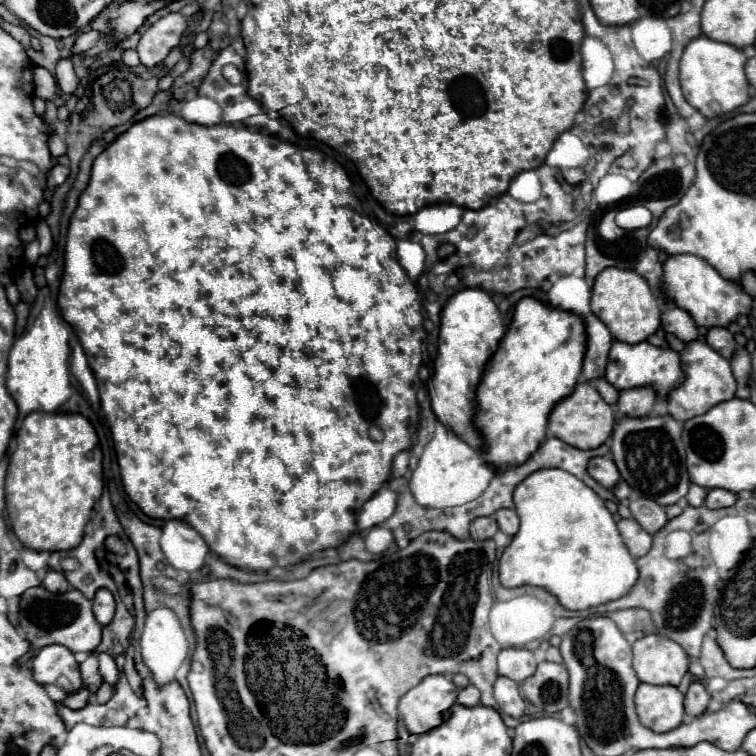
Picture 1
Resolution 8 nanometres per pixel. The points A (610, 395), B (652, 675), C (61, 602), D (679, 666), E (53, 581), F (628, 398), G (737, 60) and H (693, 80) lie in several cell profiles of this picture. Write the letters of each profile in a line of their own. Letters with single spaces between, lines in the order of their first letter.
A
B D
C
E
F
G H

